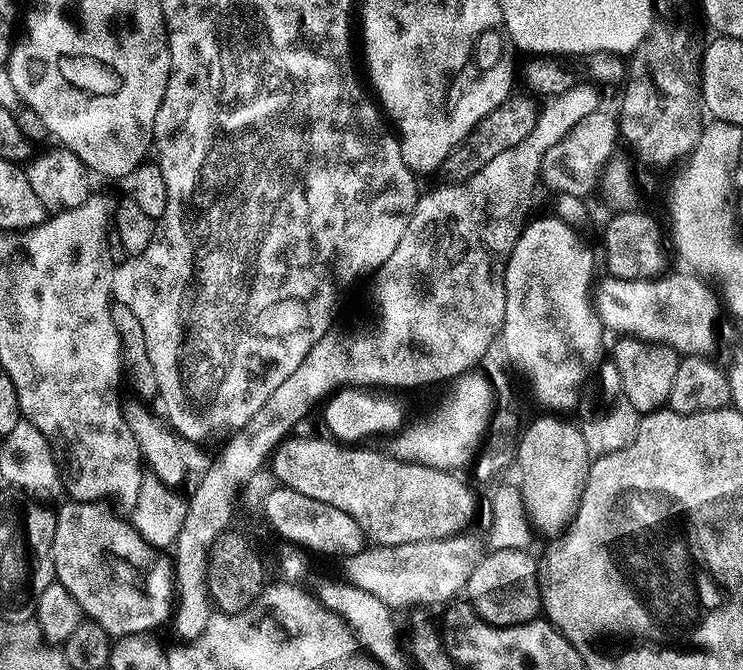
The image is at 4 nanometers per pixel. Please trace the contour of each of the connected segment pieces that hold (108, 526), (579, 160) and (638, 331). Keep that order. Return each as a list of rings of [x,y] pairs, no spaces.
[[[67,502],[61,508],[55,509],[56,529],[54,530],[52,561],[56,567],[56,580],[64,586],[78,602],[81,613],[87,619],[92,620],[102,628],[109,638],[119,638],[122,636],[142,636],[155,633],[159,624],[166,624],[173,615],[174,607],[174,583],[173,583],[173,561],[167,555],[161,554],[153,545],[147,544],[139,534],[139,531],[127,519],[115,516],[110,509],[104,508],[100,502]]]
[[[601,110],[582,118],[568,131],[566,138],[558,142],[558,146],[550,146],[540,163],[540,178],[543,187],[552,188],[553,193],[574,194],[585,198],[591,197],[591,192],[597,191],[602,177],[605,175],[604,167],[608,159],[616,152],[616,140],[621,139],[620,125],[617,117],[611,116],[607,110]]]
[[[691,271],[672,272],[654,280],[619,280],[610,275],[594,288],[594,303],[598,318],[609,333],[617,332],[617,337],[632,336],[635,340],[649,340],[652,344],[664,344],[680,353],[681,357],[707,357],[708,352],[716,348],[716,319],[720,316],[720,308],[716,298],[707,288],[705,281]]]

